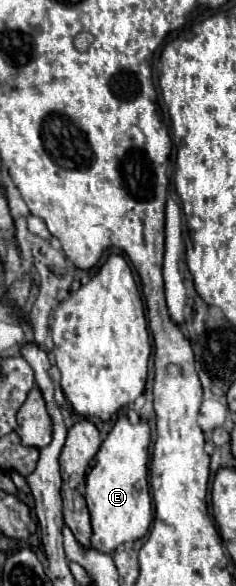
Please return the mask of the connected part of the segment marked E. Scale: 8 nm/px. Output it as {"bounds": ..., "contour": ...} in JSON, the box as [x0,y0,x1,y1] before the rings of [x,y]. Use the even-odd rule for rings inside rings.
{"bounds":[85,417,152,553],"contour":[[[119,417],[87,471],[85,502],[93,525],[91,547],[99,553],[113,553],[121,543],[145,537],[152,524],[152,498],[147,483],[149,435],[145,421],[131,425],[127,417]]]}

